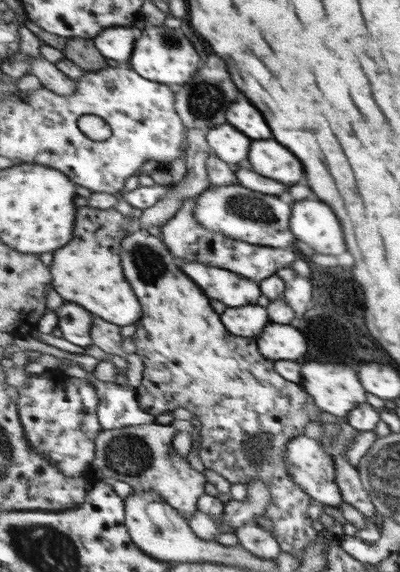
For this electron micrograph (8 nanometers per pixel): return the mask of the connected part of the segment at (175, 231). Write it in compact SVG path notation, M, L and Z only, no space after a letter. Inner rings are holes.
M198 196L187 198L179 211L163 227L161 227L161 238L168 245L171 253L177 257L179 263L183 261L198 261L205 265L220 267L235 271L251 281L263 281L271 275L275 275L279 269L290 267L298 259L296 249L283 249L264 245L253 245L251 242L238 240L237 238L214 232L207 229L196 218L196 207Z

